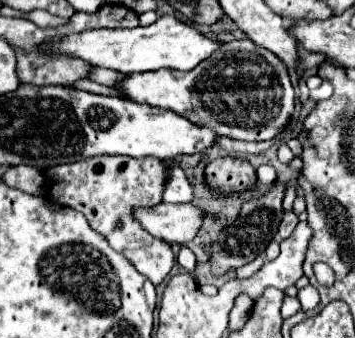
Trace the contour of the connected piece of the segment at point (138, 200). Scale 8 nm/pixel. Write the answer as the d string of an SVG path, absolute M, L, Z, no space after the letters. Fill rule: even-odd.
M99 155L99 157L89 157L89 159L81 159L69 165L55 165L47 171L43 171L43 177L47 181L47 191L51 197L55 197L61 205L67 205L71 209L81 211L89 225L101 233L107 243L123 253L135 267L139 273L143 273L155 287L161 285L165 281L165 277L169 275L169 271L173 269L175 263L175 253L173 253L173 245L169 241L151 237L151 233L147 233L141 223L133 217L133 211L139 207L155 207L161 203L163 197L163 189L169 181L169 165L165 161L159 161L155 157L125 157L125 155Z

